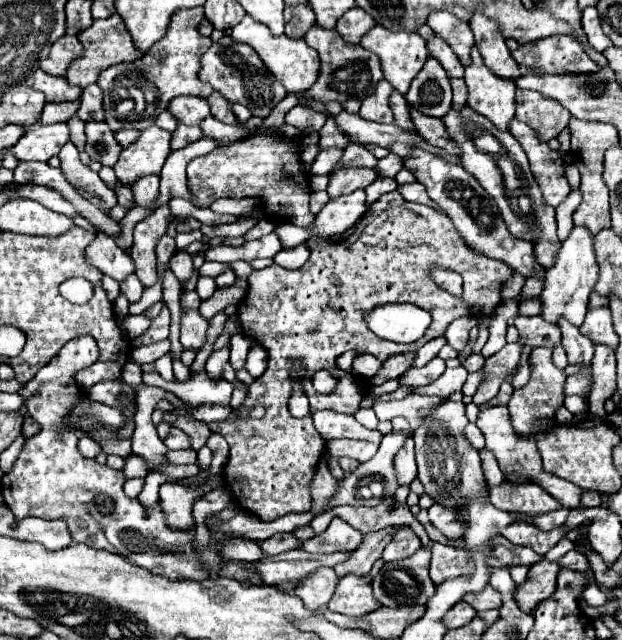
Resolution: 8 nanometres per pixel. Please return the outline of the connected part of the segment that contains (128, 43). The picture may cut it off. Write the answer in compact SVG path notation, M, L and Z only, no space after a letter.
M121 17L97 19L97 21L93 21L93 25L87 31L79 33L77 39L81 41L85 53L83 53L81 59L77 59L75 63L71 63L71 67L69 67L67 75L65 75L71 85L87 87L87 85L91 85L91 83L97 81L97 77L99 77L99 73L103 69L109 69L109 67L113 67L117 63L123 63L123 61L135 61L135 59L143 57L143 53L135 47L133 37L127 31L127 27L125 27L125 23L123 23Z

